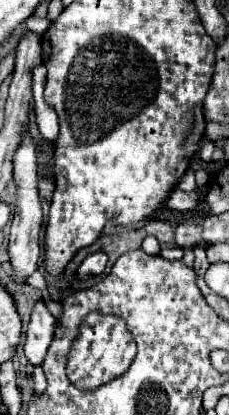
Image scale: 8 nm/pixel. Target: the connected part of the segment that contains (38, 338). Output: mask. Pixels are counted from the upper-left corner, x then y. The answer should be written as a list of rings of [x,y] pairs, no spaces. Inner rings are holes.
[[[39,301],[33,309],[33,315],[25,333],[25,345],[23,345],[25,357],[31,365],[43,363],[43,357],[53,337],[53,329],[55,329],[55,317],[49,313],[45,301]]]

